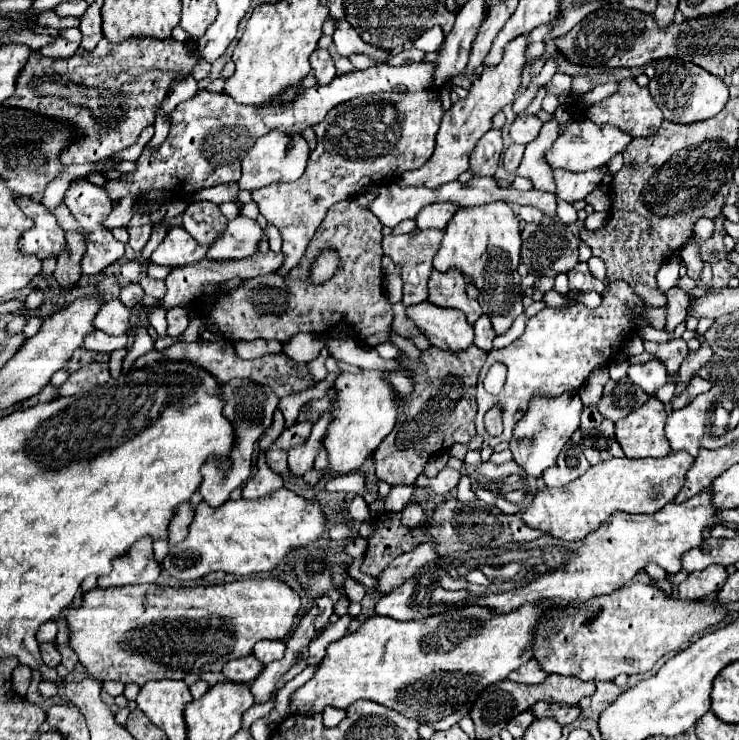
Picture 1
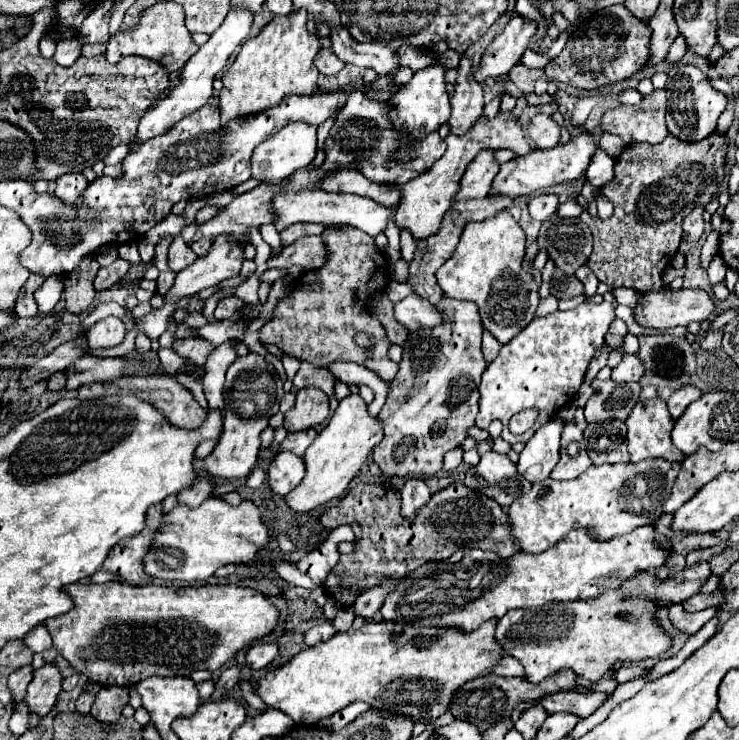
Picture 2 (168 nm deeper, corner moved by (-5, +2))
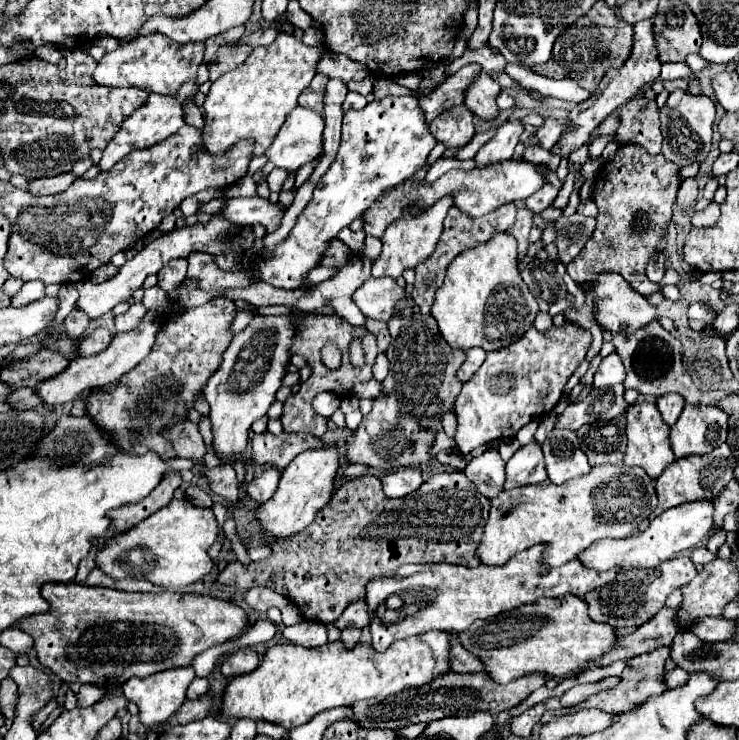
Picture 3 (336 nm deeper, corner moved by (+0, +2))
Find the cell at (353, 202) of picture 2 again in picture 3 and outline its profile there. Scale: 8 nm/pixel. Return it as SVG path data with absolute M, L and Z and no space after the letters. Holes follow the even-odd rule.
M223 198L223 208L217 212L231 224L255 226L263 224L267 232L277 230L283 218L283 210L279 204L271 204L265 198Z

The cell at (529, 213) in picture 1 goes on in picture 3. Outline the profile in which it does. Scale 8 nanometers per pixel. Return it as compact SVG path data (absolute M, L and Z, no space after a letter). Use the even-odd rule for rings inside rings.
M543 184L543 188L539 188L539 192L535 192L533 196L529 196L525 202L527 202L527 208L535 214L543 212L545 208L549 208L557 196L557 188L553 188L551 184Z

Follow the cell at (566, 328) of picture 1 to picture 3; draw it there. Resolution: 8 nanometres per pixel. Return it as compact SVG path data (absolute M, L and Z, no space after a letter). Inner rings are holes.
M565 322L565 326L553 326L545 334L529 328L521 340L509 344L507 348L489 352L481 368L469 382L463 384L459 396L455 398L455 448L467 456L473 448L487 442L513 438L527 422L549 414L563 396L567 380L585 358L589 344L589 330Z

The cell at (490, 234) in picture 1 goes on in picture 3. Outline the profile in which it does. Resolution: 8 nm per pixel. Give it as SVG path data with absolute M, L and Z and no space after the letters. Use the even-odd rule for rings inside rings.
M507 232L459 254L449 264L445 282L437 290L431 308L431 316L437 320L439 332L447 344L465 352L475 346L493 352L513 344L533 326L537 312L539 306L517 268L517 242Z

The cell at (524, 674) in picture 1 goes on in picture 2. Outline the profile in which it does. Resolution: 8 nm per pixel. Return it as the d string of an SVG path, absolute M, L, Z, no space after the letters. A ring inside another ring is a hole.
M504 656L504 660L492 670L498 676L520 676L524 678L524 666L520 660L512 660L512 656Z

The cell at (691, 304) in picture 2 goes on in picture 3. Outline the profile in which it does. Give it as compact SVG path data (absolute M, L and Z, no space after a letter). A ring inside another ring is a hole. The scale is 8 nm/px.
M603 272L599 274L599 278L595 282L591 282L591 290L595 292L595 302L593 302L593 316L597 320L597 324L603 330L609 332L623 332L623 334L631 334L635 330L639 330L641 326L645 326L647 322L655 320L657 316L657 308L651 306L639 292L633 292L631 286L625 282L625 278L617 272Z

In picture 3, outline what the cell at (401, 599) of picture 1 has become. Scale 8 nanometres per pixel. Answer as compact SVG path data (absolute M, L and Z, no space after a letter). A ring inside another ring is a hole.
M533 546L523 552L523 558L511 558L503 566L451 566L451 564L407 564L399 568L395 578L379 578L367 584L365 604L369 612L369 630L373 636L371 646L377 652L387 650L393 642L415 636L425 630L453 630L461 632L475 620L493 618L511 608L535 602L541 596L557 598L563 594L583 594L607 582L613 582L619 570L597 572L587 570L579 560L569 560L559 568L551 568L541 576L539 556L543 546ZM399 594L399 596L393 596ZM393 596L393 600L389 600Z

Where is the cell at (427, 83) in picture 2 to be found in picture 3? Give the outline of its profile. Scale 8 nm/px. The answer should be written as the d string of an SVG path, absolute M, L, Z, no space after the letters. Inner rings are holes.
M387 96L373 100L363 110L349 110L343 116L341 146L325 176L313 190L309 204L299 214L287 238L277 244L265 264L255 264L259 278L275 288L299 290L305 286L309 272L325 256L325 246L337 234L359 218L381 192L405 182L425 166L435 138L425 126L425 116L413 96Z

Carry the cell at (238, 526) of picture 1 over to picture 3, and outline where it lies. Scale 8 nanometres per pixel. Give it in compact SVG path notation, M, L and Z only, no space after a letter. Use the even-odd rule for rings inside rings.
M171 500L169 506L139 522L131 532L115 536L103 552L97 552L97 568L113 580L145 578L155 586L179 588L207 576L215 566L207 550L219 536L219 524L211 508L199 508L189 500Z

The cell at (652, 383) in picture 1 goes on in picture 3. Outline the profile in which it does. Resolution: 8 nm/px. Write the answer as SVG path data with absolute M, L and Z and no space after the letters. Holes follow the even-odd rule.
M609 354L601 360L597 372L593 374L593 384L595 388L605 388L605 386L613 386L625 380L625 368L619 360L619 356Z

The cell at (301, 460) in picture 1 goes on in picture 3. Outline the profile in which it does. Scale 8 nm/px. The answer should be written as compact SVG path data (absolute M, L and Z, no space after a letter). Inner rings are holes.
M269 468L269 470L265 470L261 476L253 478L249 484L243 484L247 496L249 496L251 500L255 500L255 502L265 502L265 500L269 500L269 498L275 494L275 490L277 490L279 474L281 474L281 472L279 472L277 468Z

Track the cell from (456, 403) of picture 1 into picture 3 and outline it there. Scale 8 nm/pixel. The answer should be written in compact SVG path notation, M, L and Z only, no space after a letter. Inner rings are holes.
M393 316L387 326L391 332L391 346L387 348L391 366L387 378L381 382L381 396L373 402L371 414L367 414L359 428L345 438L345 460L349 464L365 464L385 472L395 470L395 466L419 466L431 460L429 448L433 446L435 432L441 430L441 416L443 412L453 410L453 402L461 392L461 382L457 380L455 372L465 362L463 350L451 350L449 344L445 344L433 316L423 316L421 324L409 324L409 318Z

